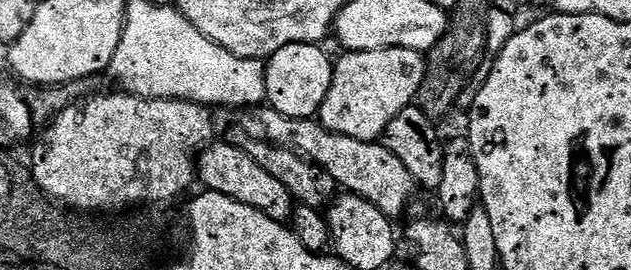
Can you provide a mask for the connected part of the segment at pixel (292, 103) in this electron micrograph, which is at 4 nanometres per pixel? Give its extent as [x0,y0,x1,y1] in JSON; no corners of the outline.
[266,42,333,118]

